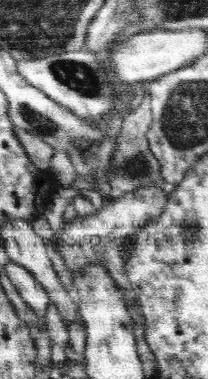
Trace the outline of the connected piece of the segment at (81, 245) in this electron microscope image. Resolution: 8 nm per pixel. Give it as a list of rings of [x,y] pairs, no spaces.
[[[160,185],[149,186],[149,188],[139,188],[133,194],[123,194],[107,200],[102,208],[97,210],[94,215],[86,217],[75,217],[73,221],[66,222],[61,234],[54,234],[55,248],[60,252],[65,266],[72,272],[79,272],[85,267],[92,265],[91,262],[97,262],[97,253],[102,252],[108,256],[113,264],[112,275],[114,282],[121,285],[131,297],[137,306],[139,322],[143,326],[144,334],[146,332],[146,320],[140,310],[140,304],[136,300],[135,291],[132,289],[131,282],[127,278],[124,268],[126,251],[124,250],[124,240],[128,236],[138,234],[141,227],[144,227],[152,220],[156,220],[162,213],[167,204],[169,195],[165,195]]]

